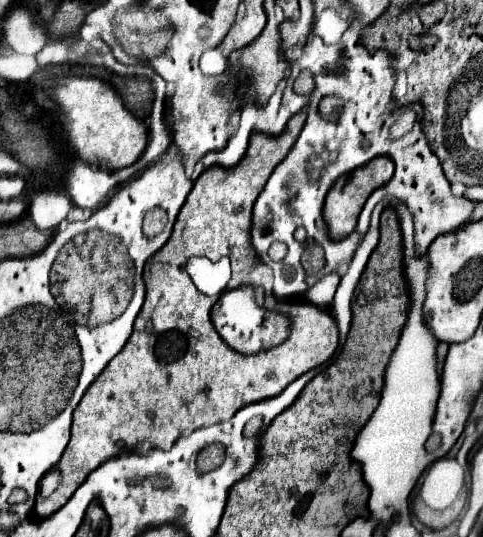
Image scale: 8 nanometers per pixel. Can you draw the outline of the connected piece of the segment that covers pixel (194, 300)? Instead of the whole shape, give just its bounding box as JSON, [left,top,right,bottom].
[35,110,339,518]

